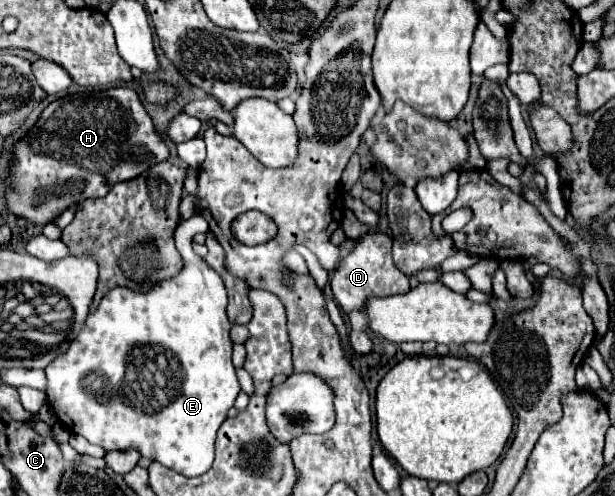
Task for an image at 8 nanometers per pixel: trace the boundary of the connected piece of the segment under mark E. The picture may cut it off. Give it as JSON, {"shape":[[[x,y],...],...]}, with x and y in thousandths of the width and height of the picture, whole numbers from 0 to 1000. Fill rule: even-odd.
{"shape":[[[317,429],[285,462],[288,506],[298,518],[294,546],[278,558],[249,571],[239,587],[210,579],[180,583],[161,611],[158,627],[141,639],[135,667],[112,696],[109,712],[96,716],[73,744],[76,752],[76,808],[89,829],[102,861],[122,877],[135,877],[145,893],[167,901],[171,909],[223,905],[229,921],[259,929],[262,938],[301,958],[324,962],[346,933],[346,893],[353,865],[369,845],[392,780],[376,732],[376,651],[369,643],[369,587],[359,558],[311,498],[314,474],[337,470],[337,446]],[[249,696],[265,700],[275,712],[272,744],[259,744],[255,732],[213,736],[210,716],[216,704],[242,704]],[[216,796],[249,800],[249,817]]]}

